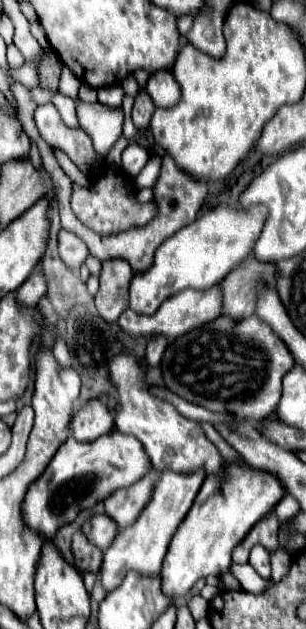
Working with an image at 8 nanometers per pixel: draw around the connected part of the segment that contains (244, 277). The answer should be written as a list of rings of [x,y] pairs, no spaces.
[[[247,259],[241,267],[233,269],[219,285],[223,297],[223,317],[231,319],[245,319],[251,317],[255,311],[255,291],[257,281],[267,279],[273,285],[275,265],[259,263],[257,259]]]

